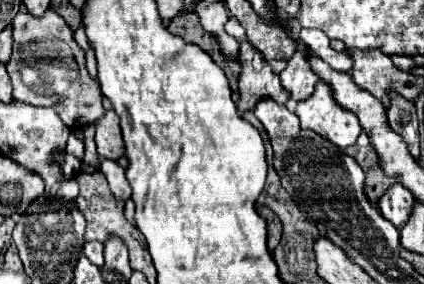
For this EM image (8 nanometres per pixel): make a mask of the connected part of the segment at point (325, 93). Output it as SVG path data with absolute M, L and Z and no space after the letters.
M325 81L315 85L311 97L297 103L295 113L301 121L301 129L311 129L341 149L353 145L361 133L355 113L335 101L331 85Z

